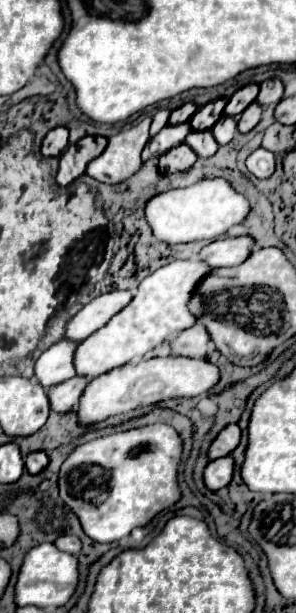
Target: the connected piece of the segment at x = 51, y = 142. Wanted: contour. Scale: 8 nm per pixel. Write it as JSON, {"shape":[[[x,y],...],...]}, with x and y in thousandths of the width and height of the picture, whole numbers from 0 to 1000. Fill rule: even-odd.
{"shape":[[[220,207],[172,210],[152,220],[145,233],[139,233],[139,250],[152,256],[193,256],[193,253],[206,253],[220,246],[220,240],[226,240],[226,223],[233,223],[233,217],[226,217]]]}

